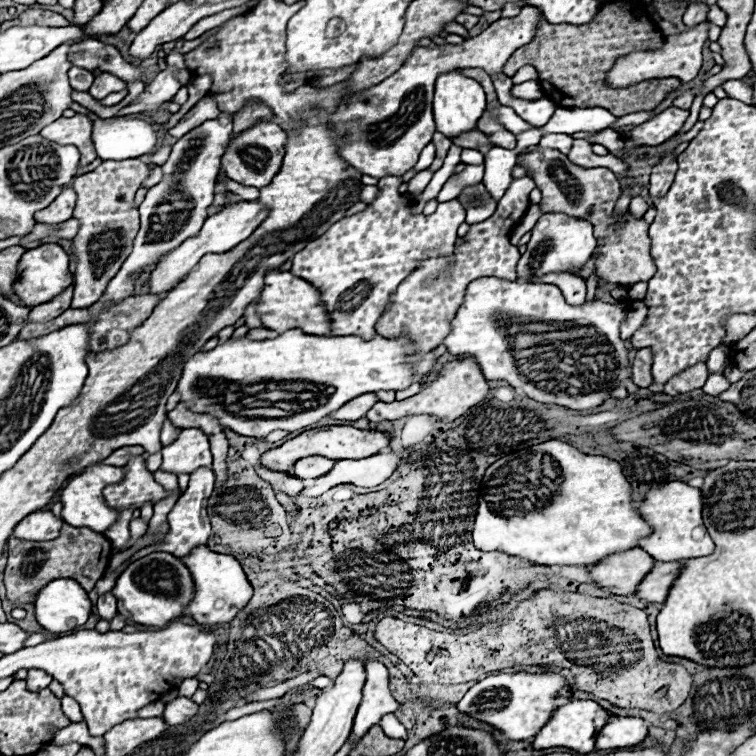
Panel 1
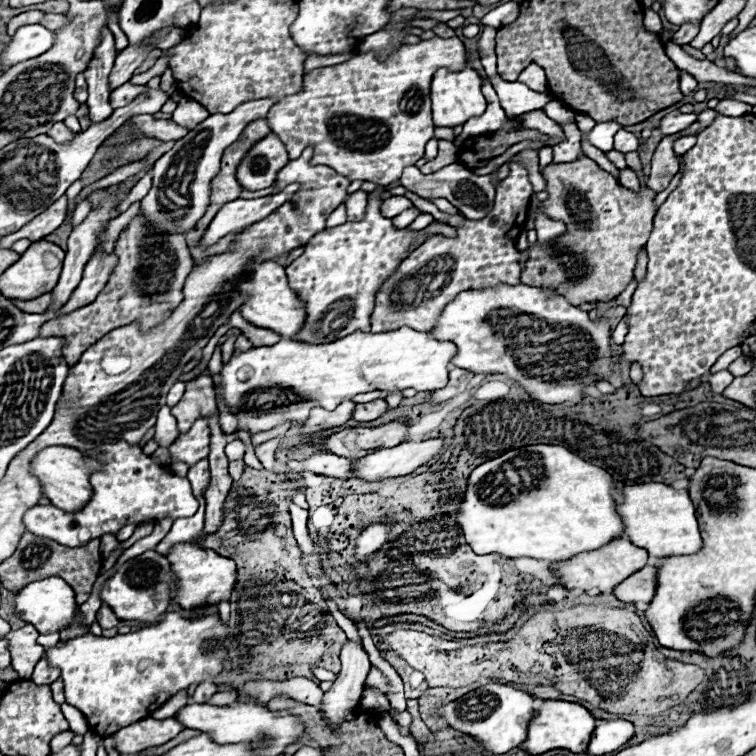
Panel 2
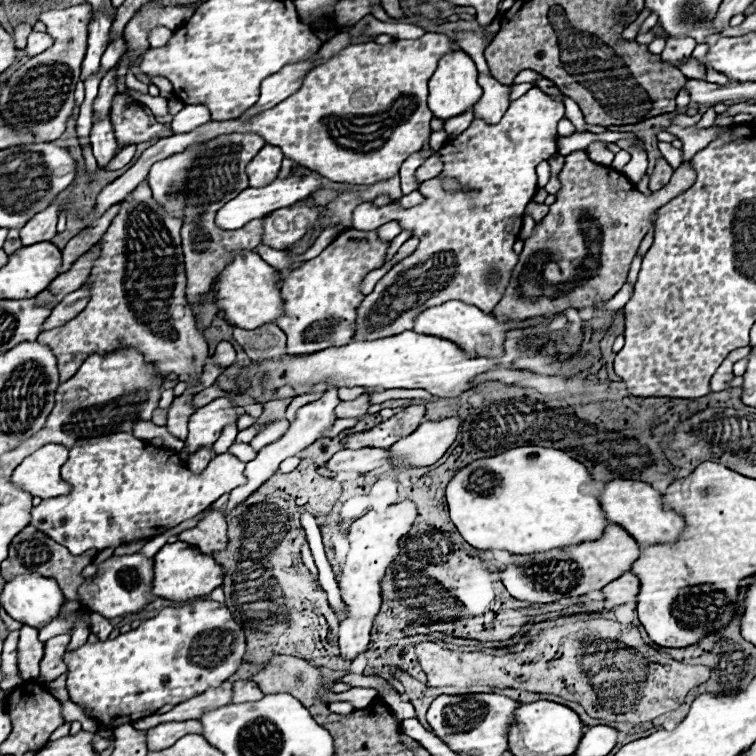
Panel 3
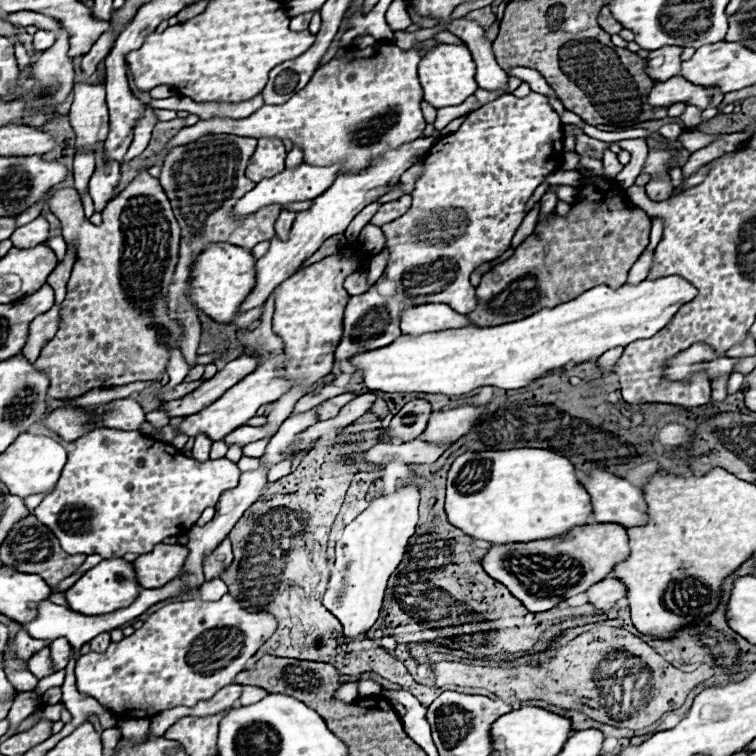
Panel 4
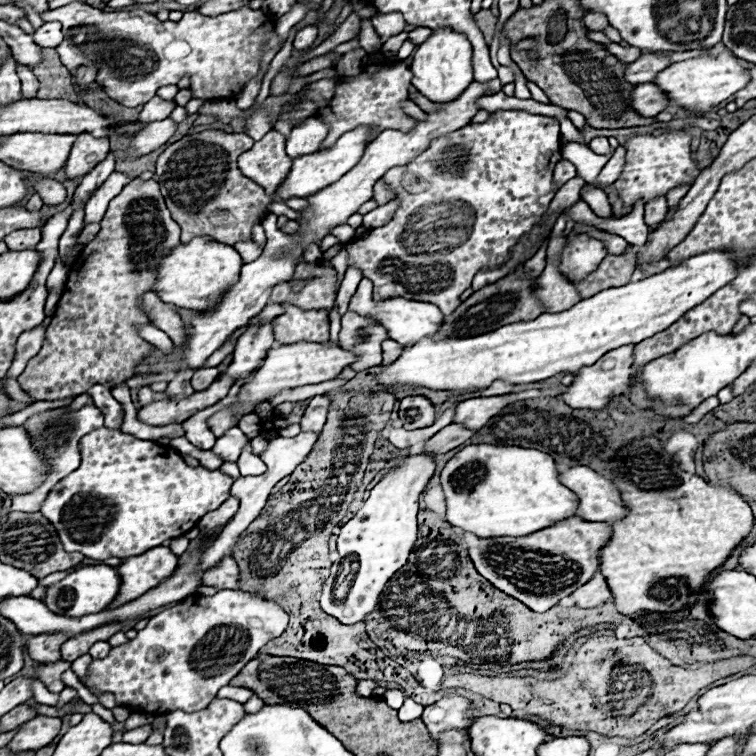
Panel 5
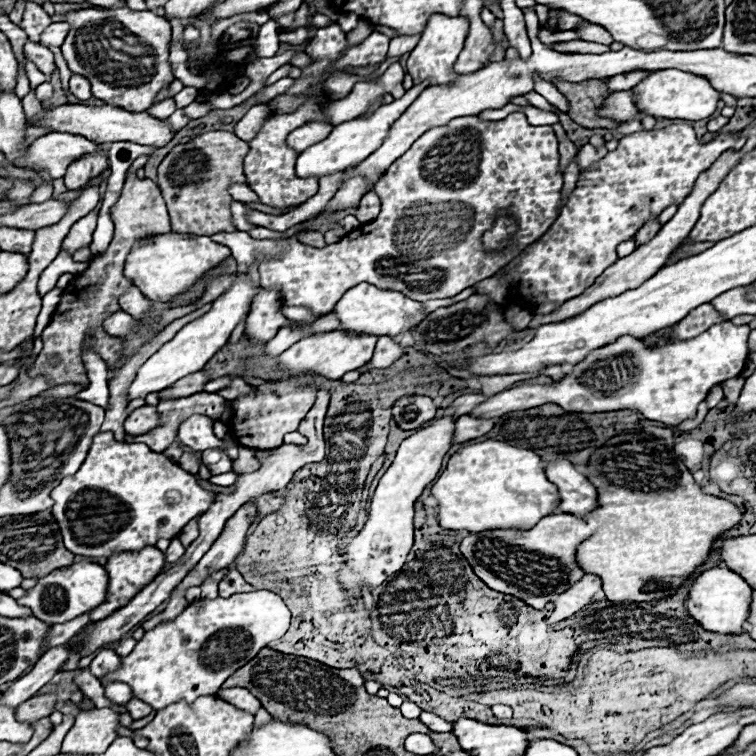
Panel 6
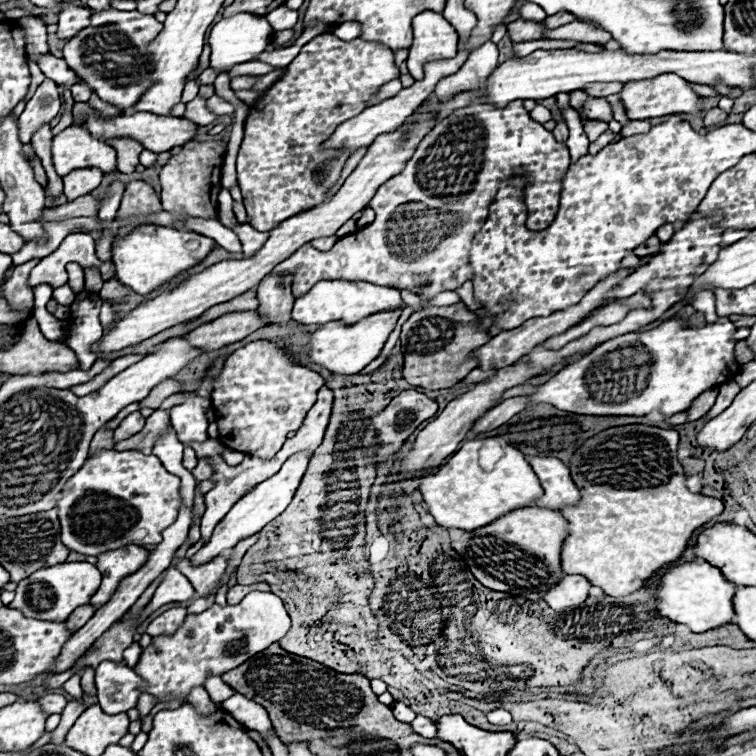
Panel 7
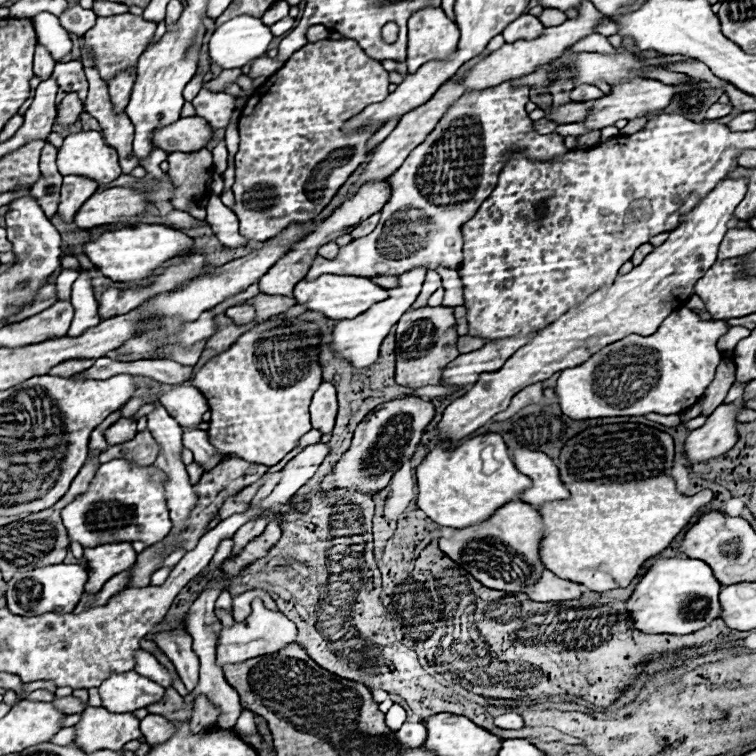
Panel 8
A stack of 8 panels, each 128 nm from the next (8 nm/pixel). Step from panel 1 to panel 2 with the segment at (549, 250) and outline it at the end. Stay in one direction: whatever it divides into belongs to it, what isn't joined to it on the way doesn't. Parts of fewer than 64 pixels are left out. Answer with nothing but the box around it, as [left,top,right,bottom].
[536,214,566,244]

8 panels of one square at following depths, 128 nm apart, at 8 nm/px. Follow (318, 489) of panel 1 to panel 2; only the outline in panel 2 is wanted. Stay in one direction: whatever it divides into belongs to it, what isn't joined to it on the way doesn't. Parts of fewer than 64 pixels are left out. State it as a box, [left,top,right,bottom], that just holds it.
[350,438,442,482]

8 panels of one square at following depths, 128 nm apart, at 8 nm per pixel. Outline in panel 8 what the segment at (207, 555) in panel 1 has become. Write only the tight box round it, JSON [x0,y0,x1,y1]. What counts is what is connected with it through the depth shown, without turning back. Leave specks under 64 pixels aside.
[84,544,136,594]

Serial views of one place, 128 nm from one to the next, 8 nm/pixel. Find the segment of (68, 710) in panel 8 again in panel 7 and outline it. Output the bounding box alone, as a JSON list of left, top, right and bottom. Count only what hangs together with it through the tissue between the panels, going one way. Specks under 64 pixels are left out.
[40,694,66,714]

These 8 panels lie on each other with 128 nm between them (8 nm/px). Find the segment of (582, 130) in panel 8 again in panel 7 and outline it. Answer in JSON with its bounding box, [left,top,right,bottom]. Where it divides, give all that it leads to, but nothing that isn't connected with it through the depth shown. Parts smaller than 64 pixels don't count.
[584,120,608,142]

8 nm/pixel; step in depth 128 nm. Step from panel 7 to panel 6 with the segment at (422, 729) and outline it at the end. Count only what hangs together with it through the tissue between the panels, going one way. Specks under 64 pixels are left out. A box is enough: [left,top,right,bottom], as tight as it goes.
[420,712,452,732]

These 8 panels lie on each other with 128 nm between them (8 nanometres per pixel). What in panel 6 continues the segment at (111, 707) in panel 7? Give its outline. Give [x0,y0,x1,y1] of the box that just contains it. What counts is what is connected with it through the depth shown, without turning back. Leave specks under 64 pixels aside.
[90,648,132,706]

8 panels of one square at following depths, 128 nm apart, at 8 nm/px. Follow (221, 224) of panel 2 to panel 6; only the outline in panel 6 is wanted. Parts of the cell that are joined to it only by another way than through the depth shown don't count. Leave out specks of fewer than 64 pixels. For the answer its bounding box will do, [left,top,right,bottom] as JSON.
[296,82,428,178]

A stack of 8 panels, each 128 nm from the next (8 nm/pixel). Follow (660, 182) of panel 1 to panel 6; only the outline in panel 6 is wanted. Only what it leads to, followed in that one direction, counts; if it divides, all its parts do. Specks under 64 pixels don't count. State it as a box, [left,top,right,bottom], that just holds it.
[634,216,660,246]

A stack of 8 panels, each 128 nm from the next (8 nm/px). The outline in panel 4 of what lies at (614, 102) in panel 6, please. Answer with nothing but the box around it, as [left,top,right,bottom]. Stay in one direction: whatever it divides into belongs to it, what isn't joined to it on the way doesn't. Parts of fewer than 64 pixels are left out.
[648,76,712,110]

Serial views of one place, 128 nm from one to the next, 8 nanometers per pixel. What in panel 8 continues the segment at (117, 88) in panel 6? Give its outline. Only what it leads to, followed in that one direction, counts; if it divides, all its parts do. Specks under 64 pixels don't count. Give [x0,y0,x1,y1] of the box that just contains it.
[84,14,156,82]

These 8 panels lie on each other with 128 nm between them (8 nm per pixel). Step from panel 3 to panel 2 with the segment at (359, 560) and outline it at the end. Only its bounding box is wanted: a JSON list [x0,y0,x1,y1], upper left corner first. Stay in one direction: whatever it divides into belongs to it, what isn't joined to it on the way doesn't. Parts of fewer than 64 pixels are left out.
[320,522,388,728]

